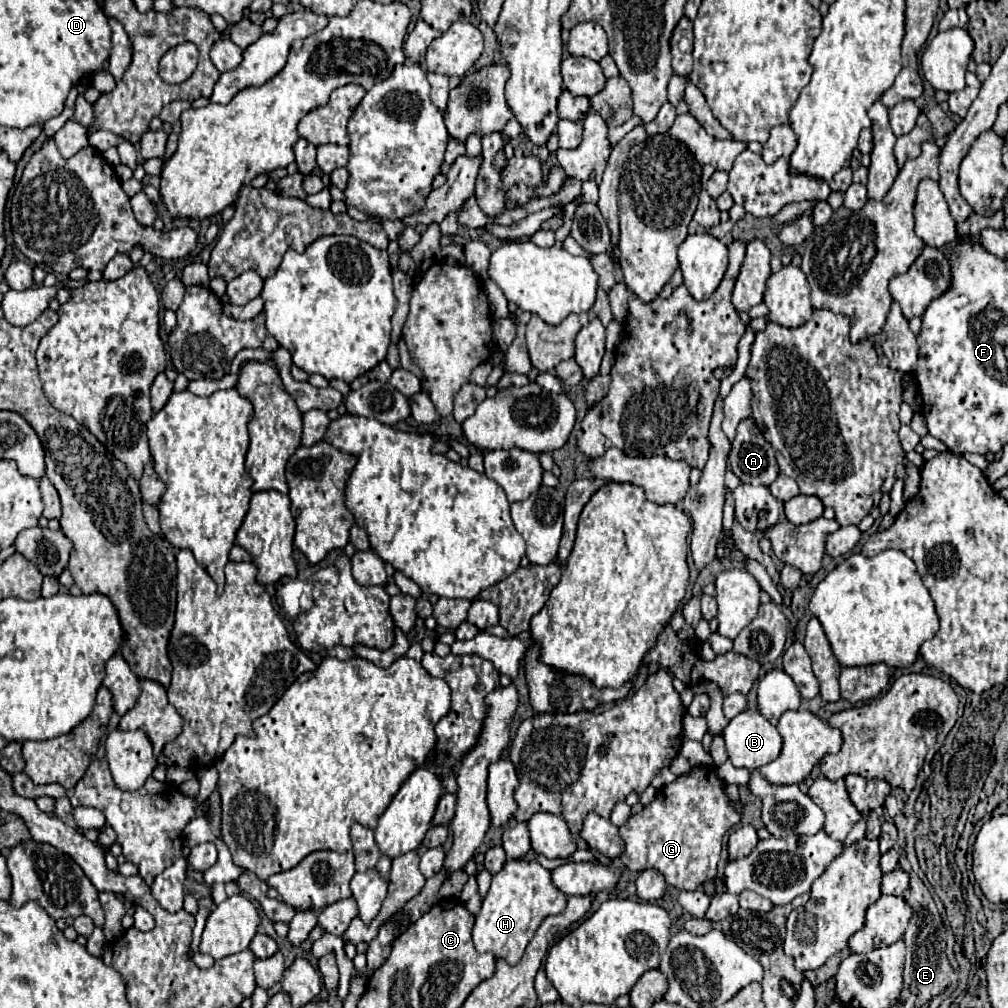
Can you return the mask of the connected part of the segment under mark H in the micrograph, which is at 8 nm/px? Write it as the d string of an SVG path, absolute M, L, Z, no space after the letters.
M508 860L504 868L492 876L492 886L476 916L472 930L476 950L492 952L508 964L518 964L540 922L550 914L560 914L566 908L566 900L568 896L552 884L552 874L536 860Z

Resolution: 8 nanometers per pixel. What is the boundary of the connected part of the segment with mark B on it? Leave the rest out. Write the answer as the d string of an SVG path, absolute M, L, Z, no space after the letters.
M756 708L744 710L724 730L726 752L738 768L762 768L782 752L782 736Z

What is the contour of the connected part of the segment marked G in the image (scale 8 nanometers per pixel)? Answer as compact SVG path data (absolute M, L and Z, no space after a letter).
M694 766L686 774L678 776L672 784L658 790L656 798L642 808L638 814L630 814L628 822L620 826L620 836L626 842L626 850L620 856L622 864L634 872L644 872L648 868L654 868L664 874L666 884L674 886L678 890L696 890L706 880L712 880L716 876L716 864L720 860L722 850L722 838L724 834L740 822L740 812L734 808L734 802L726 794L726 782L718 778L716 766Z

